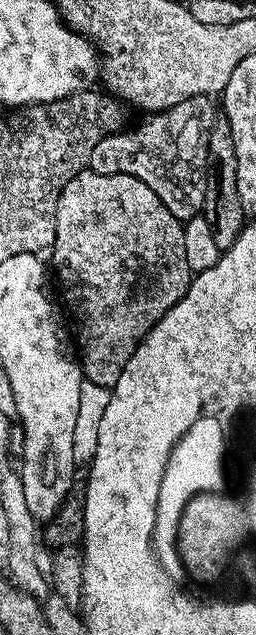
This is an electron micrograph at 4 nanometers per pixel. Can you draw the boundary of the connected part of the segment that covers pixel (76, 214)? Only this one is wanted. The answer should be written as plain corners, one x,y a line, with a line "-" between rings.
86,170
77,174
61,190
60,200
57,202
56,249
53,250
50,263
55,266
55,272
53,268
54,279
55,276
59,279
59,288
63,291
63,300
67,303
72,318
75,319
75,332
79,335
77,359
83,369
83,375
89,382
97,382
97,386
105,386
110,389
115,387
117,378
121,378
121,370
125,370
129,358
133,358
139,343
147,337
149,330
153,330
155,323
170,308
177,306
177,302
186,294
187,287
190,286
193,279
191,267
185,258
185,234
181,221
169,210
169,206
165,206
165,202
161,202
161,198
157,198
157,194
153,194
153,190
149,190
149,186
145,186
145,182
120,172
117,174
97,174

